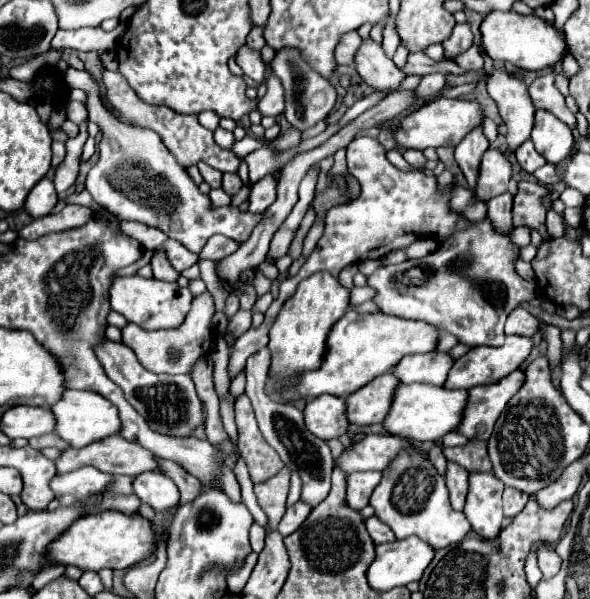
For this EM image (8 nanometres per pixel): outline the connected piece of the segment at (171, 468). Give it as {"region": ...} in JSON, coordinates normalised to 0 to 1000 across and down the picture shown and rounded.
{"region":[[[263,765],[263,768],[266,768],[266,781],[300,808],[307,821],[307,838],[320,838],[327,835],[327,828],[334,828],[334,821],[341,818],[341,805],[331,795],[324,795],[290,768],[276,768],[276,765]]]}

